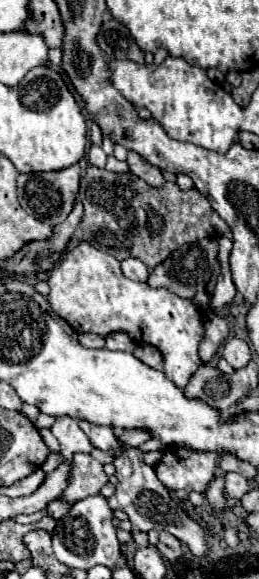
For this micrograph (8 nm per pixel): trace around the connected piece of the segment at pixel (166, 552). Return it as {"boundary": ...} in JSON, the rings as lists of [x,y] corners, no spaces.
{"boundary":[[[161,532],[159,534],[157,548],[159,548],[161,556],[167,558],[169,562],[177,562],[181,558],[181,542],[175,536],[171,536],[169,532]]]}

